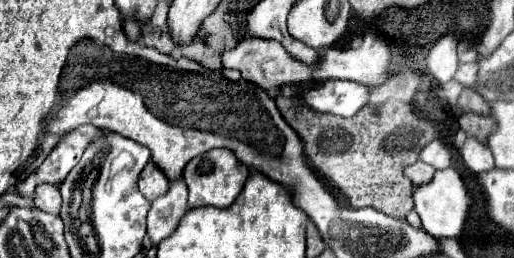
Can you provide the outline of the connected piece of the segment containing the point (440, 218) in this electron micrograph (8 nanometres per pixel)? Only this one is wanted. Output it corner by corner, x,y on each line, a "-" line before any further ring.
455,168
437,170
435,178
429,184
415,188
413,200
415,200
415,212
421,216
425,232
429,232
431,236
437,236
437,238
461,238
463,236
465,222
467,222
469,210
473,206
473,196
467,192
467,188

